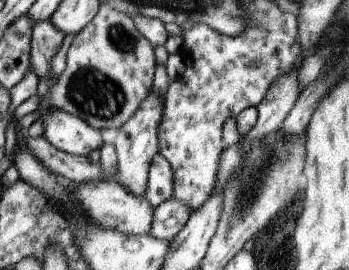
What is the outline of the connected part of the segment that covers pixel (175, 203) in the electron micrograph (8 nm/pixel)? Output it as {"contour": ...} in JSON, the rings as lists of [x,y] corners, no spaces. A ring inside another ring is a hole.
{"contour":[[[169,198],[154,207],[149,235],[155,239],[171,241],[185,227],[191,214],[191,209],[183,201]]]}

